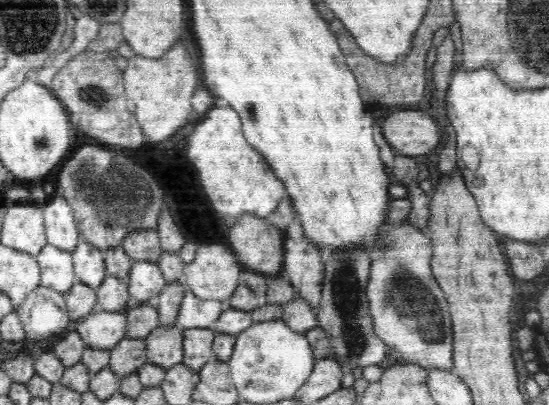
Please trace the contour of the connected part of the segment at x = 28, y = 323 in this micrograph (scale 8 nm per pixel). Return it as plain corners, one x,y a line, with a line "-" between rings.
42,285
28,295
16,312
27,337
32,337
34,341
62,333
71,320
65,294

